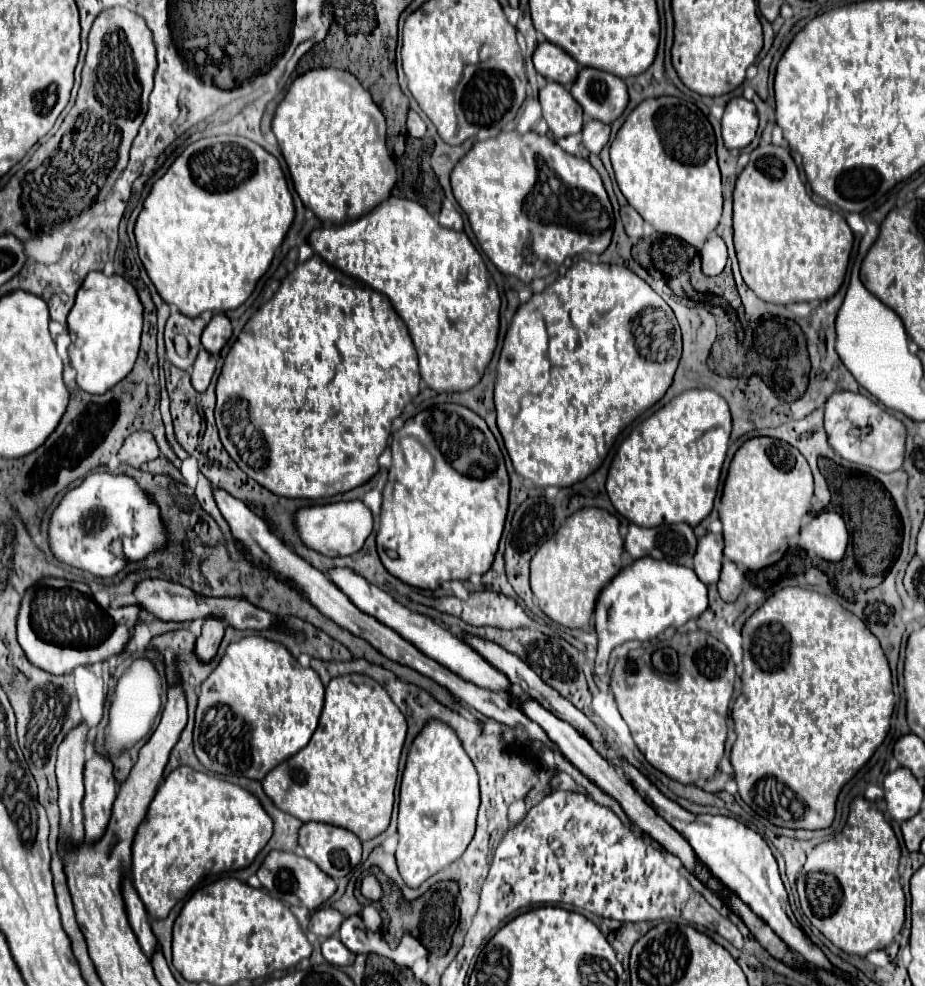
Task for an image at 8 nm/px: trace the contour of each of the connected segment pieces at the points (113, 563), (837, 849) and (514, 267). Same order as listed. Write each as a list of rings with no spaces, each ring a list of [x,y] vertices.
[[[91,473],[79,487],[69,491],[53,511],[49,523],[49,543],[57,559],[89,571],[95,577],[111,577],[123,569],[127,559],[143,559],[151,551],[161,549],[167,543],[167,537],[159,517],[159,507],[153,505],[153,499],[131,477]]]
[[[857,797],[851,803],[849,819],[843,831],[831,841],[817,845],[807,855],[807,863],[797,879],[797,893],[803,913],[835,947],[839,947],[849,955],[865,957],[869,951],[885,949],[887,945],[891,945],[891,941],[905,923],[905,893],[897,869],[899,857],[901,857],[899,841],[891,825],[885,821],[883,813],[877,809],[875,803],[867,801],[865,797]]]
[[[549,125],[546,131],[544,135],[507,131],[487,141],[477,141],[451,173],[453,195],[467,213],[481,249],[501,273],[513,275],[523,283],[555,273],[567,257],[585,251],[601,255],[613,237],[613,207],[599,173],[589,161],[565,153],[559,147],[560,139],[555,139],[549,131]]]

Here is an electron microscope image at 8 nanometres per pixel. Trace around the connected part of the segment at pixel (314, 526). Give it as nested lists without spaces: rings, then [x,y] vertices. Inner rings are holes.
[[[343,501],[305,507],[295,513],[295,523],[303,543],[327,557],[343,557],[357,553],[373,531],[373,515],[363,501]]]

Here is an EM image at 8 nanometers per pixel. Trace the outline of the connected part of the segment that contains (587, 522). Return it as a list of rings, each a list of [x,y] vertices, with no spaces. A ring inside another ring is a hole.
[[[595,507],[571,515],[531,561],[531,591],[541,611],[563,627],[585,627],[595,613],[599,593],[623,569],[623,551],[623,537],[619,535],[619,519],[615,515]]]

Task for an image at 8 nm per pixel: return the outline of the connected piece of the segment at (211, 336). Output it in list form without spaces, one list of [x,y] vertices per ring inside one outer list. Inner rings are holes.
[[[215,313],[213,319],[209,321],[209,325],[205,327],[201,341],[203,341],[203,347],[209,353],[215,355],[215,353],[219,353],[227,345],[227,341],[229,341],[231,335],[233,335],[231,321],[223,313]]]

